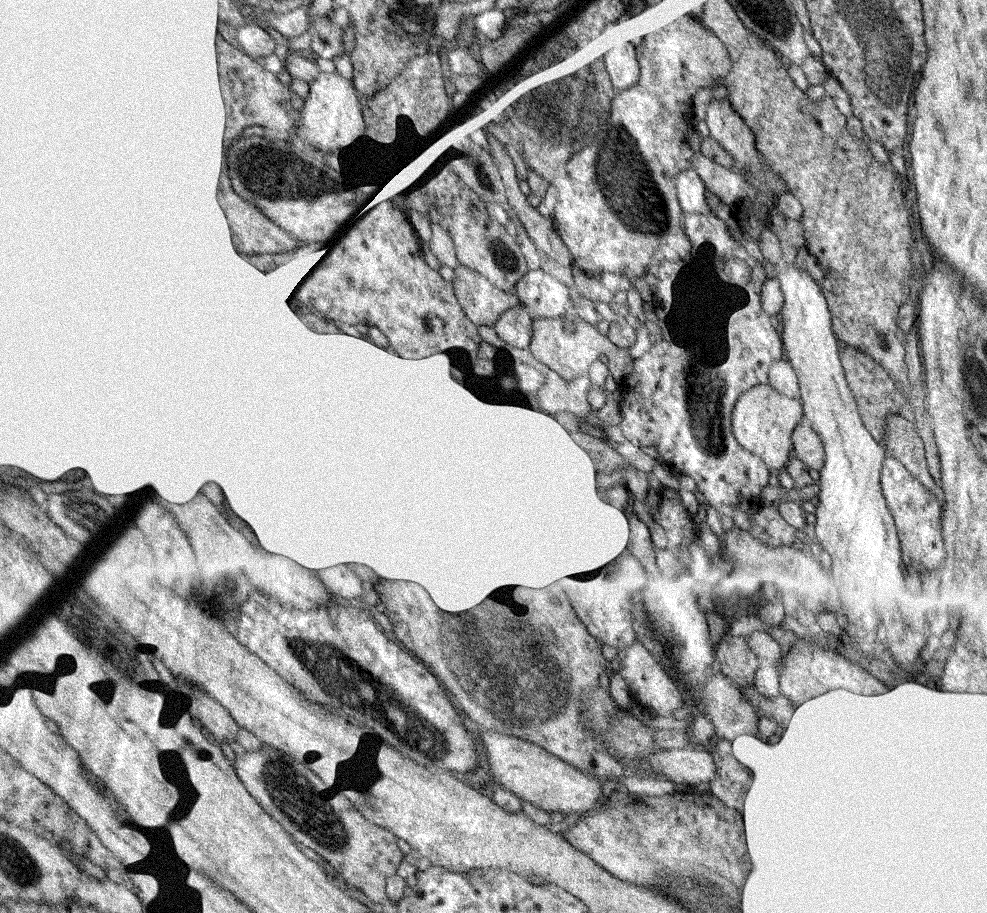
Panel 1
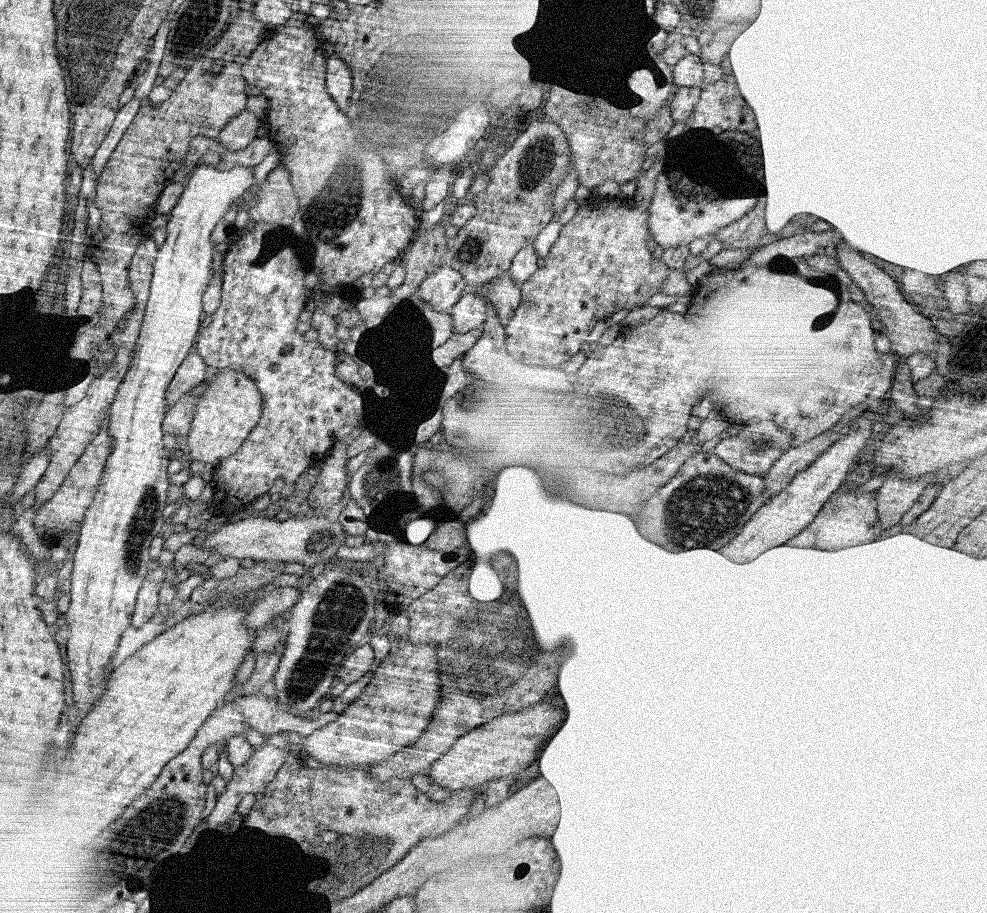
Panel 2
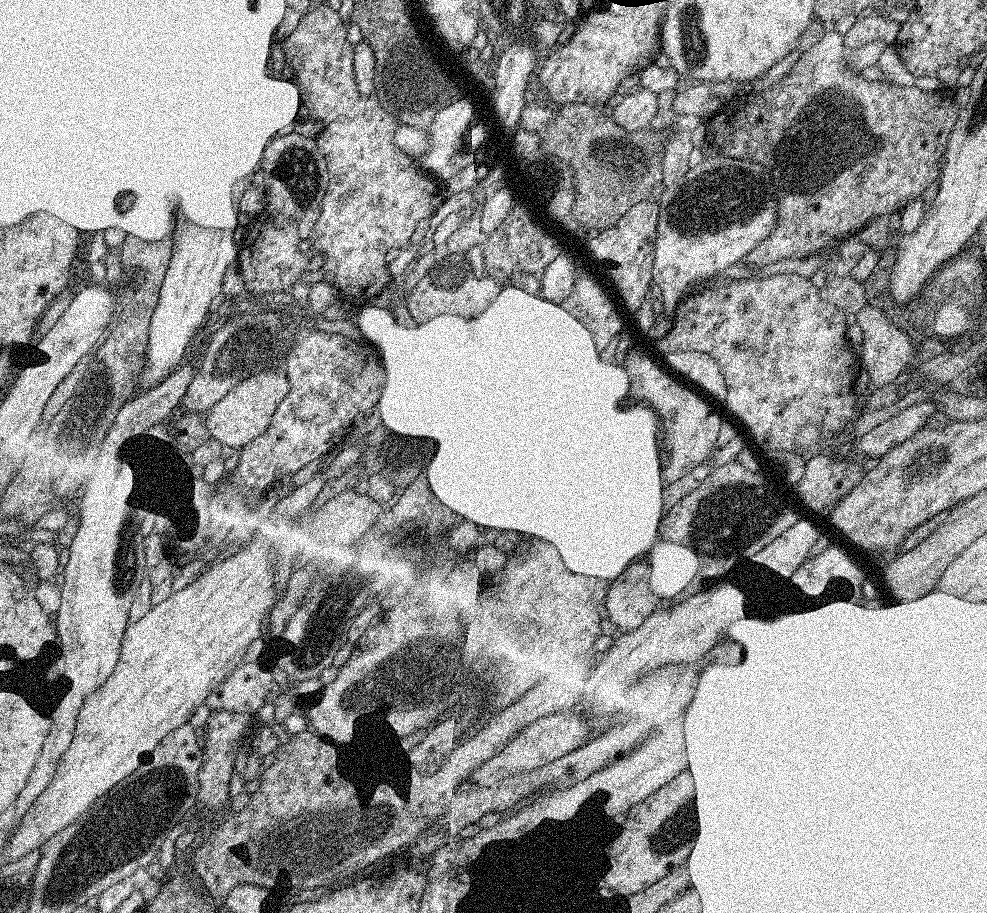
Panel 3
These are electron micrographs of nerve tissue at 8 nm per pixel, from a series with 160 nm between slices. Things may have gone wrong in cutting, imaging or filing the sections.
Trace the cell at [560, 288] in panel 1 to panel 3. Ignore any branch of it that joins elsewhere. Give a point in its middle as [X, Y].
[485, 300]

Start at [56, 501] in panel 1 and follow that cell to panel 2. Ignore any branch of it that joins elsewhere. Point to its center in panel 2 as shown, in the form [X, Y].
[896, 495]

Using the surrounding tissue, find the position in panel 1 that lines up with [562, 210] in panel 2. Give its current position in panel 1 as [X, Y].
[405, 204]

